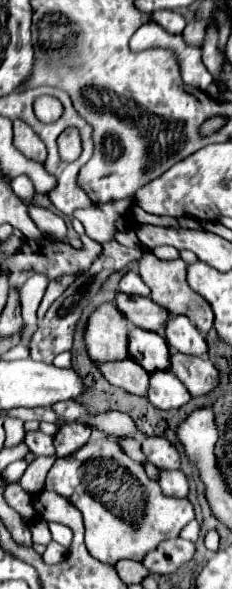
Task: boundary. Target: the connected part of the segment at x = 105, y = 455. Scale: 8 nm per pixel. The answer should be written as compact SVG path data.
M92 438L74 454L56 458L46 476L46 490L68 498L82 512L88 552L110 564L120 558L142 560L150 548L166 538L176 538L194 520L194 508L188 500L164 496L160 484L146 476L144 466L128 458L120 444L110 438Z

